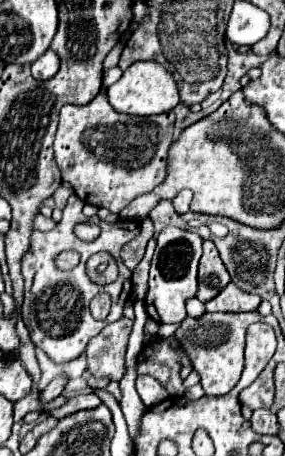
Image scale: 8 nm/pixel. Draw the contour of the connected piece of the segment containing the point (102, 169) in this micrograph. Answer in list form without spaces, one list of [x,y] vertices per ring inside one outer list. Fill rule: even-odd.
[[[106,89],[88,105],[64,105],[54,139],[62,181],[70,183],[84,203],[120,213],[132,199],[150,193],[166,177],[172,129],[174,111],[154,117],[116,113],[108,103]]]

